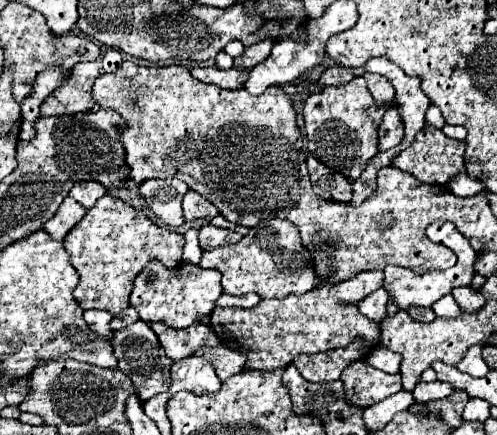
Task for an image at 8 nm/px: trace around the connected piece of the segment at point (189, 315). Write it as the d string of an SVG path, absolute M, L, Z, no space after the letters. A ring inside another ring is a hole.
M152 260L134 280L130 306L134 306L146 322L166 322L172 328L188 328L212 314L220 294L222 286L218 270L204 270L198 264L178 264L176 268L166 268L162 262Z

